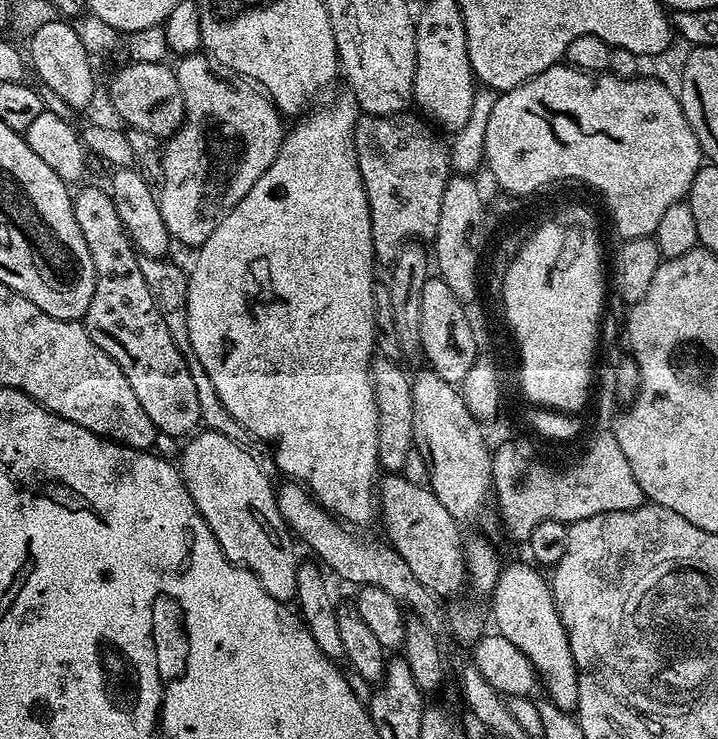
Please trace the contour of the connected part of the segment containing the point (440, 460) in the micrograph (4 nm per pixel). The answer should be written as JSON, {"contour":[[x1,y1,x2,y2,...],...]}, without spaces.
{"contour":[[421,367,420,373,412,376,412,393,414,394,414,447,420,451,422,458,426,458,428,471,427,487,432,489,438,502,450,510,450,514,457,522,476,520,493,499,492,491,492,452,490,444,484,441,484,432,480,429,481,421,466,406,463,391,457,385,438,378,438,374,431,368]]}

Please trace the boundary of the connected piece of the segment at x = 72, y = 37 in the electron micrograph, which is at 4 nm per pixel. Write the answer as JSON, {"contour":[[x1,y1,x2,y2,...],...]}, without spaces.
{"contour":[[62,18,46,22,29,35,28,42,30,42,29,63,32,68,34,66,43,86,57,92,74,110,80,110,88,105,96,86,90,64,92,60,73,25]]}

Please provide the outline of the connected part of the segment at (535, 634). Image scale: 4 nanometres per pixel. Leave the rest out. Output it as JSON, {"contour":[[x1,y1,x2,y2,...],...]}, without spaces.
{"contour":[[512,564,501,576,499,573,495,577,490,593,492,616,496,619,495,631,510,638,510,642,530,658,542,681,542,688,548,691,545,692,547,699,561,711,571,713,578,702,578,678,568,635,562,626,562,618,556,612,549,581,540,577,539,567,528,564]]}

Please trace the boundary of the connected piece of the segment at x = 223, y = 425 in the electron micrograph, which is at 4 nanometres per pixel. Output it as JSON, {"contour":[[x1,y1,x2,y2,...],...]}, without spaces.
{"contour":[[140,256,140,269,142,278,146,281,146,286,150,286,150,294,156,303,156,309,160,311,160,317,166,322,166,330,170,330,170,338,174,338,174,346,182,354,186,366,190,370,190,378,194,378,194,386,198,394,198,406,200,407,200,418,203,427,209,432,226,434,234,442,244,444,249,439,248,431,222,406,222,398,218,398,218,390,214,390,214,382,202,370,202,362,198,362,198,354,190,346,190,334,188,333,188,278,185,269,180,269,178,265,171,264,171,259,150,258]]}

